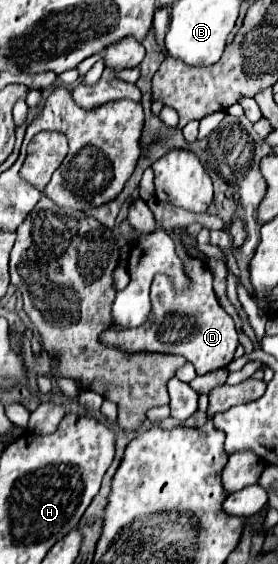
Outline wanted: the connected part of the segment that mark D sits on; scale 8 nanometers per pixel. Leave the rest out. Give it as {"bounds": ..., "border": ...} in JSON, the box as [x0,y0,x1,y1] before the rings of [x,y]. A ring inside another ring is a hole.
{"bounds":[104,257,238,375],"border":[[[198,257],[184,259],[184,271],[190,275],[190,287],[186,291],[176,291],[170,283],[170,277],[156,275],[150,289],[152,313],[146,321],[146,327],[126,329],[120,333],[104,335],[106,345],[126,347],[126,351],[146,351],[146,353],[174,353],[182,355],[196,369],[196,375],[206,375],[210,371],[226,367],[234,359],[234,351],[238,347],[238,337],[234,329],[232,317],[218,303],[212,289],[212,273],[206,263]],[[190,261],[194,261],[194,269],[190,269]]]}

